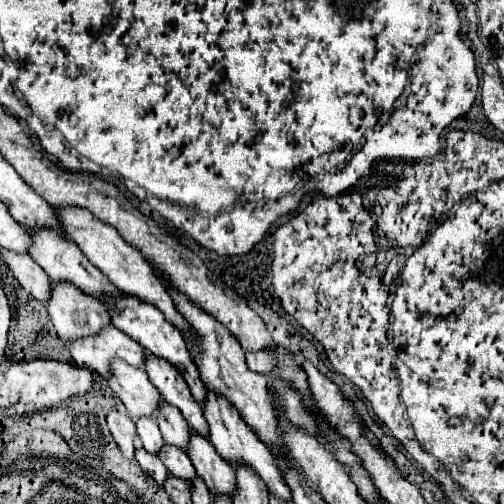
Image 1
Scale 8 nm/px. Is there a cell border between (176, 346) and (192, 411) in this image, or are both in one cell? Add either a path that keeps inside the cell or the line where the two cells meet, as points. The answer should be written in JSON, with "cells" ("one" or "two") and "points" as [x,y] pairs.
{"cells":"two","points":[[148,353],[154,354],[155,357],[163,358],[170,362],[172,366],[175,366],[184,377],[194,400],[203,407]]}

